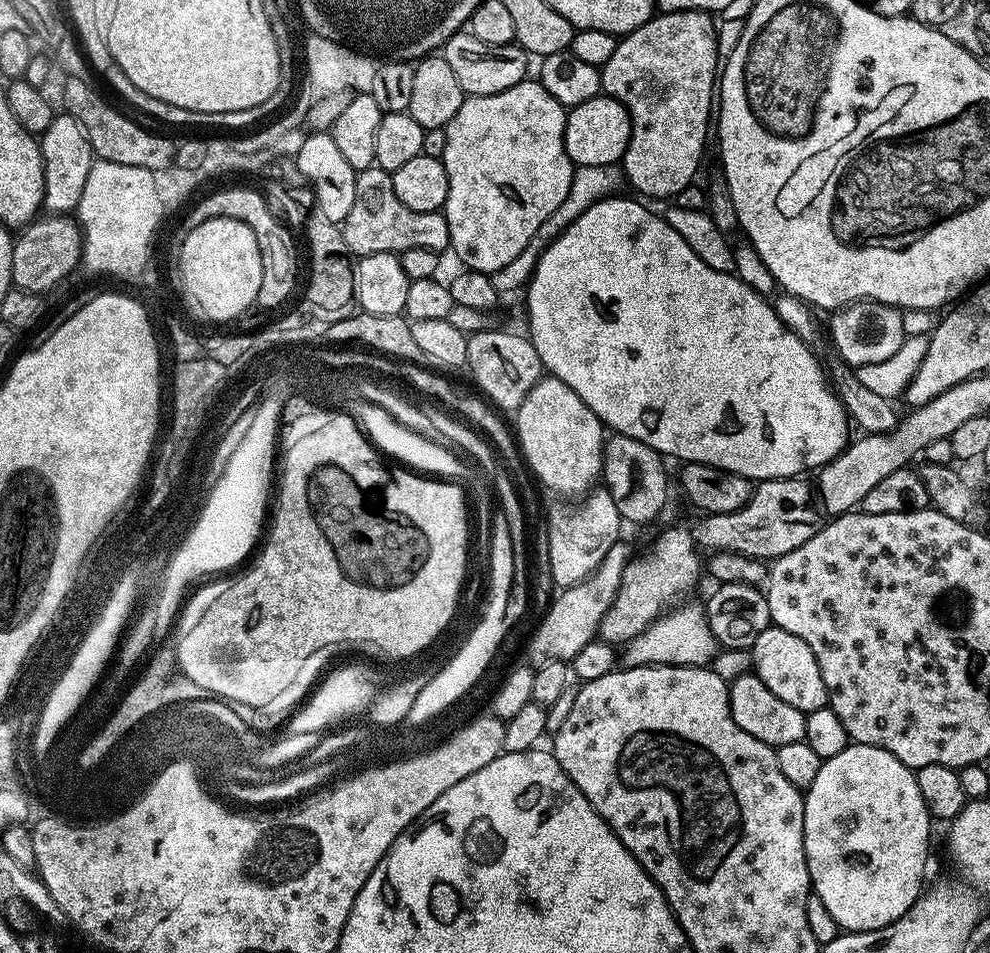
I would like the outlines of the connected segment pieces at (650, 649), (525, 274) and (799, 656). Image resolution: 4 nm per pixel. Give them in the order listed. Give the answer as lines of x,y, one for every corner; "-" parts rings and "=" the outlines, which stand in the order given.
692,603
673,607
654,621
645,632
628,641
622,652
623,663
629,668
641,668
643,664
677,664
691,668
711,665
711,660
718,653
718,645
708,625
705,609
=
610,164
586,166
585,168
577,167
572,173
570,190
566,194
566,198
562,198
562,206
558,206
558,210
554,210
554,214
550,214
550,218
546,218
546,222
542,222
542,226
538,226
538,234
534,234
534,238
530,238
526,250
522,250
522,254
518,254
518,258
514,258
508,265
502,266
502,270
491,273
494,290
501,294
516,292
519,288
521,291
532,279
532,272
536,268
538,258
544,252
544,247
550,241
555,240
560,235
560,231
570,222
574,222
574,218
578,218
578,214
586,211
593,202
607,200
609,196
619,193
621,191
620,182
622,184
622,172
619,167
=
770,626
758,634
750,649
752,655
751,667
758,678
766,682
767,688
782,698
789,706
794,706
805,714
828,707
828,695
826,694
826,682
822,682
822,670
818,670
818,662
814,658
814,650
790,634
790,630

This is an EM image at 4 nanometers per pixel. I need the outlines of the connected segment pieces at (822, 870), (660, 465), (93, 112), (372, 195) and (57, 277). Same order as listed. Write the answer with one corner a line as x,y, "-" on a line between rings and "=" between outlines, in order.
852,742
840,754
821,763
818,778
814,778
814,786
810,786
804,792
804,849
808,873
812,879
812,892
822,900
822,905
826,906
826,910
841,929
850,932
869,932
885,928
890,926
890,922
902,918
902,914
906,914
910,906
914,906
914,902
922,895
922,889
925,887
924,867
928,864
928,839
932,836
932,827
934,821
928,814
926,802
922,802
922,790
918,790
915,771
907,768
898,758
894,758
894,754
878,746
=
612,434
604,441
604,471
602,473
603,487
613,495
618,506
618,514
624,522
632,524
648,524
660,516
660,511
668,504
668,472
664,469
665,457
654,451
646,442
638,442
638,438
630,438
=
67,77
64,84
64,104
67,115
78,118
92,143
92,151
101,160
159,170
173,163
176,144
164,136
151,136
144,128
139,128
128,116
123,116
116,108
111,108
82,78
=
375,166
356,173
354,206
350,206
350,214
346,214
346,218
342,222
342,231
347,239
347,245
352,245
354,254
358,258
370,254
382,254
383,252
399,254
402,250
414,250
414,246
419,246
421,250
434,250
443,253
449,247
448,239
450,238
450,230
443,211
419,212
418,210
410,210
410,206
404,205
399,200
398,194
394,194
392,173
=
44,214
23,229
12,246
12,282
23,292
48,294
72,271
81,267
84,234
79,223
68,214

